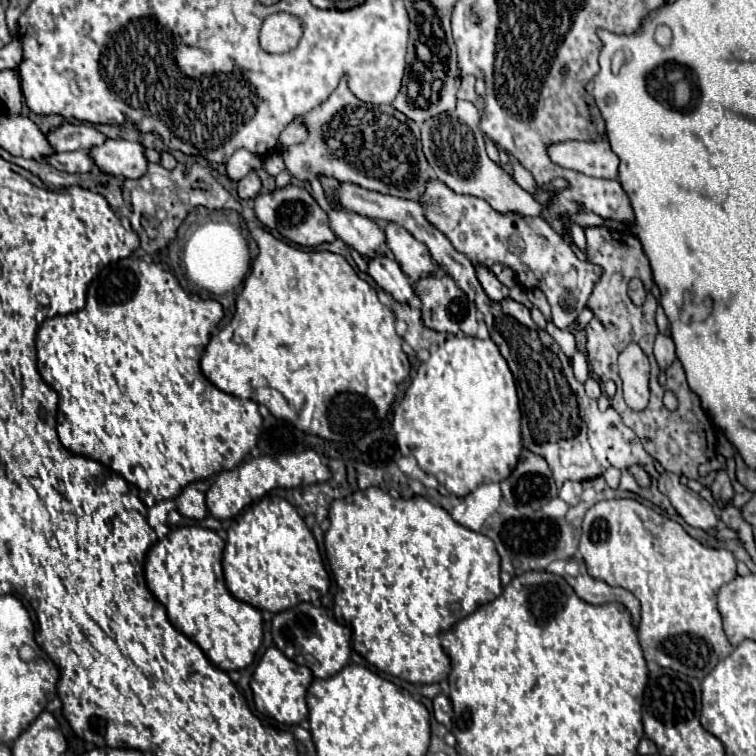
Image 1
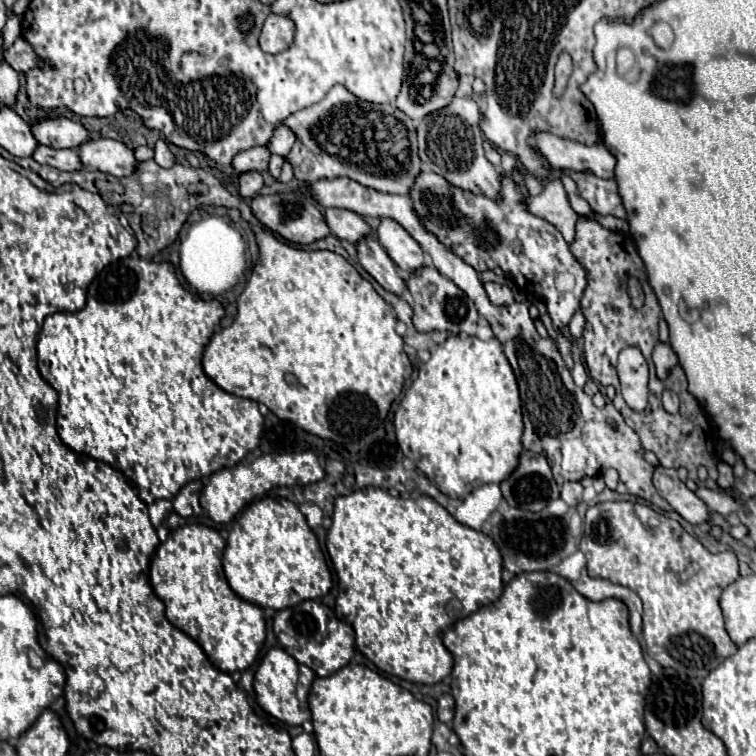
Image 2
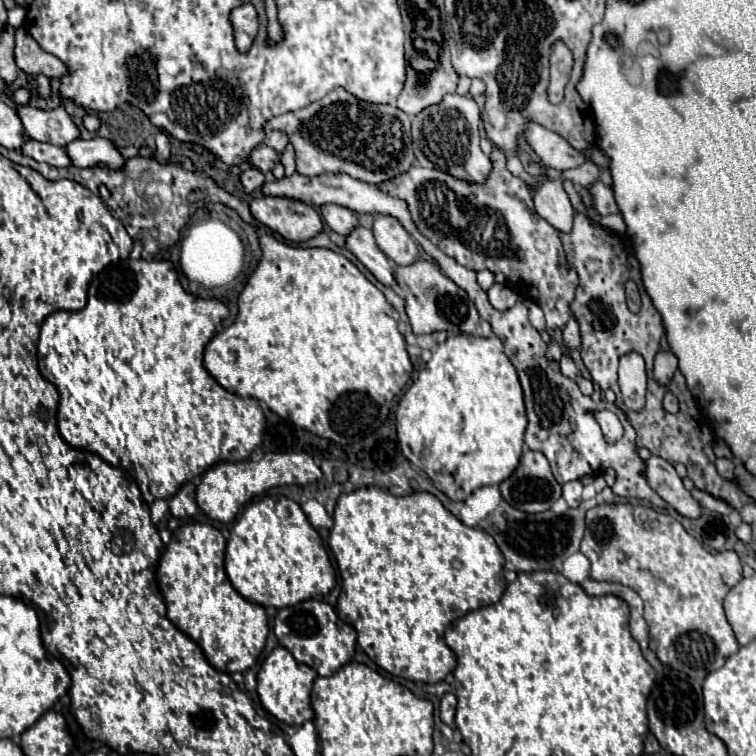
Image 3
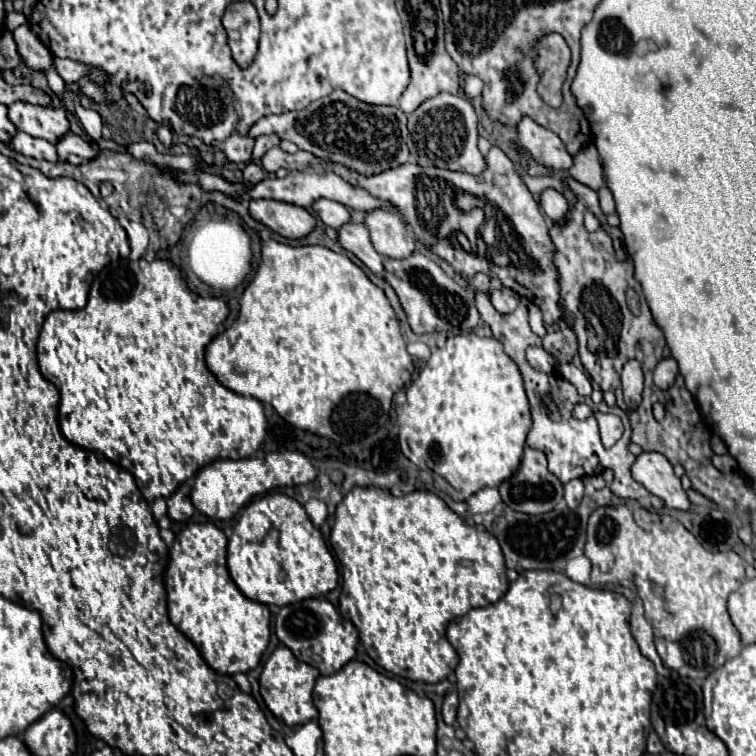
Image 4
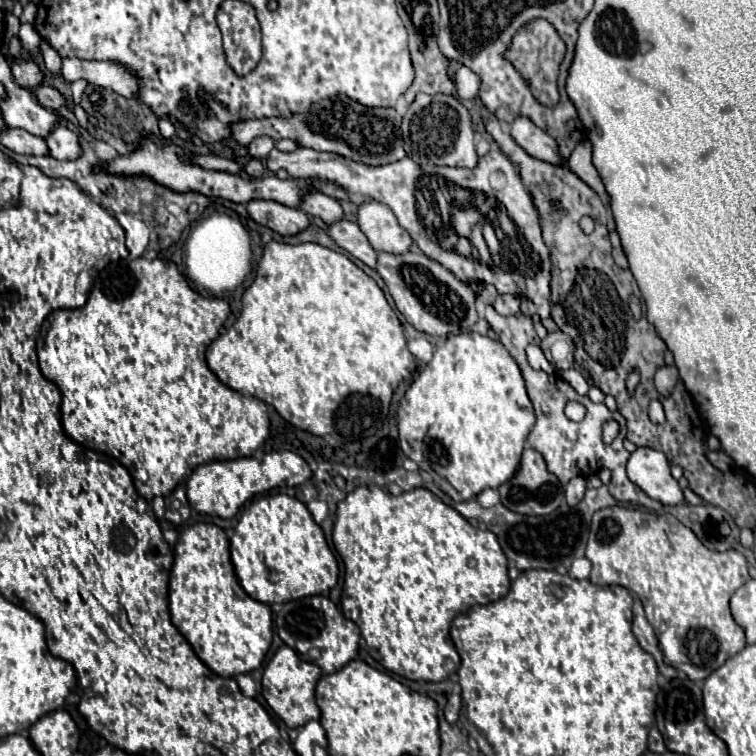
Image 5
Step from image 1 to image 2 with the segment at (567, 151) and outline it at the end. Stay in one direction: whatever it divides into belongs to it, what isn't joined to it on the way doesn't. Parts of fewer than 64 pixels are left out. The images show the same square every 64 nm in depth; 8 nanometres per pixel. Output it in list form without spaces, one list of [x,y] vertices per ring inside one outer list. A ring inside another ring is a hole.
[[[536,132],[536,148],[546,158],[546,162],[556,170],[576,170],[590,172],[600,178],[614,178],[616,158],[606,150],[602,142],[584,146],[550,132]]]

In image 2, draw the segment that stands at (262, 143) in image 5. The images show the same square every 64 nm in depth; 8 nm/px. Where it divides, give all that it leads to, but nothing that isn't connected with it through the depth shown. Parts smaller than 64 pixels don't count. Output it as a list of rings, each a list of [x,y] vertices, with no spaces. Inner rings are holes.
[[[278,126],[272,138],[268,140],[268,150],[278,156],[286,156],[294,140],[296,140],[296,134],[292,134],[292,130],[288,130],[286,126]]]

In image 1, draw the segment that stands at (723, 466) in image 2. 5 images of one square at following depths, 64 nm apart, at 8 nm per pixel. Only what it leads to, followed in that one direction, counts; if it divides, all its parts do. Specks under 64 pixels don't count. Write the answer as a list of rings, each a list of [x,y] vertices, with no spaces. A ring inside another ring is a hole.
[[[724,470],[718,472],[716,482],[714,482],[714,486],[712,486],[712,492],[714,492],[714,496],[716,496],[716,500],[718,500],[720,504],[728,502],[728,500],[734,496],[732,482],[730,482],[730,478],[728,478],[728,474],[726,474]]]

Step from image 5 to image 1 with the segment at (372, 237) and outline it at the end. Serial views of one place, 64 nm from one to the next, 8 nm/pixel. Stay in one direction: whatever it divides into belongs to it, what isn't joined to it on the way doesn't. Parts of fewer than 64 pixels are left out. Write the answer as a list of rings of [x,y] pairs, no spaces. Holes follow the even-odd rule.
[[[388,222],[384,234],[386,248],[394,254],[402,272],[410,276],[412,282],[416,282],[424,274],[434,274],[438,266],[432,262],[432,258],[428,258],[428,248],[422,242],[418,242],[408,230],[394,222]]]

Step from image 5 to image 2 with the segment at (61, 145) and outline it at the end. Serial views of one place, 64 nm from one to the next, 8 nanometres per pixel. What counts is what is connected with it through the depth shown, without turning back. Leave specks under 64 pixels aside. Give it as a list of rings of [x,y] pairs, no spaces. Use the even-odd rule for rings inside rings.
[[[110,138],[86,140],[84,144],[78,146],[78,156],[86,170],[94,168],[112,176],[132,174],[138,164],[132,148]]]

